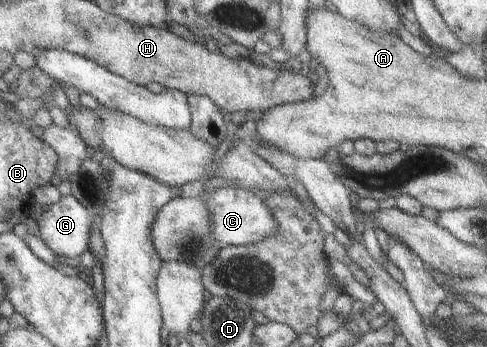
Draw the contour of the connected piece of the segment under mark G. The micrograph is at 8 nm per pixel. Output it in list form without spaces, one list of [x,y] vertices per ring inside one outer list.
[[[61,195],[36,222],[39,238],[57,256],[77,258],[87,250],[93,216],[73,195]]]

